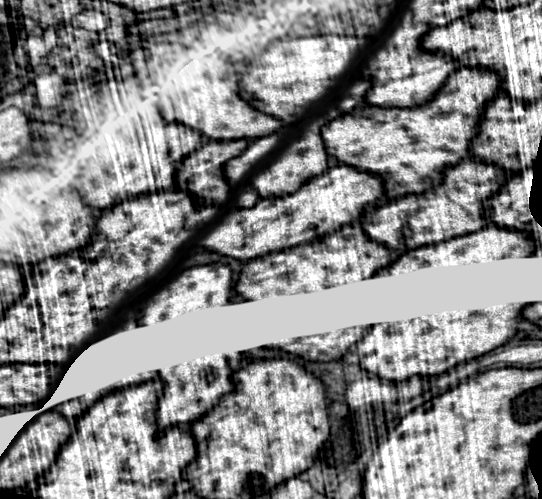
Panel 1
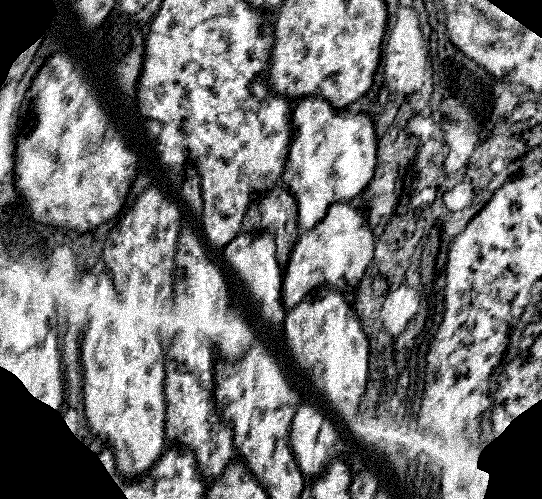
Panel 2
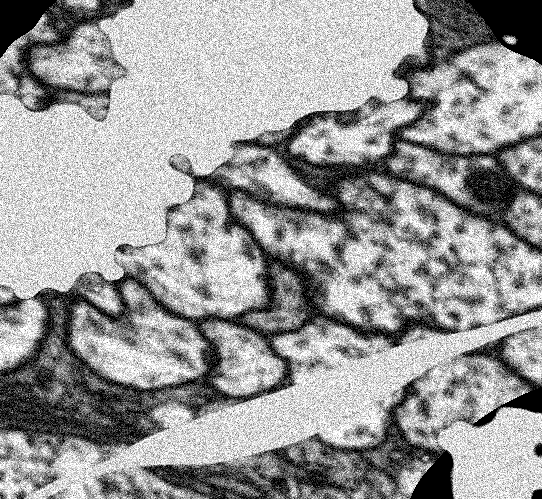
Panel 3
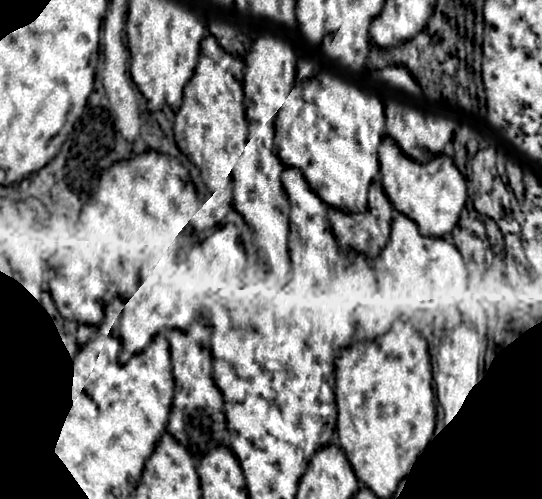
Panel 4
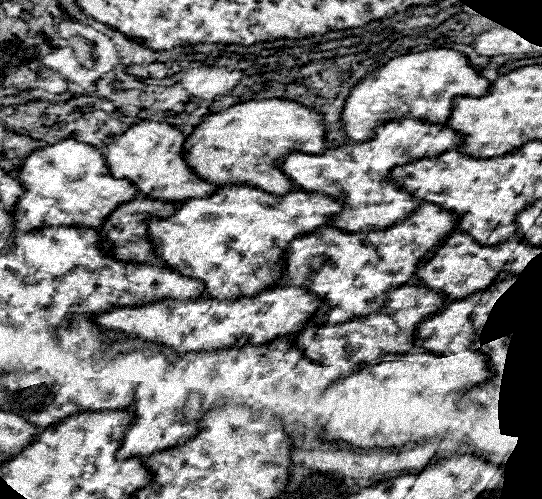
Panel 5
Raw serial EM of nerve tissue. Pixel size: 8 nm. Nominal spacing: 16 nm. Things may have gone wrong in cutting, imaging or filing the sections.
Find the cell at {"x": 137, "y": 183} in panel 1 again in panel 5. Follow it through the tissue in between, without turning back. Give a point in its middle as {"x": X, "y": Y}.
{"x": 69, "y": 182}

